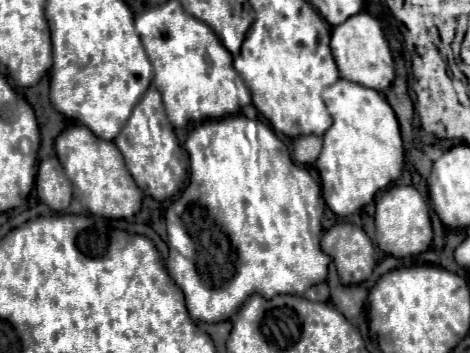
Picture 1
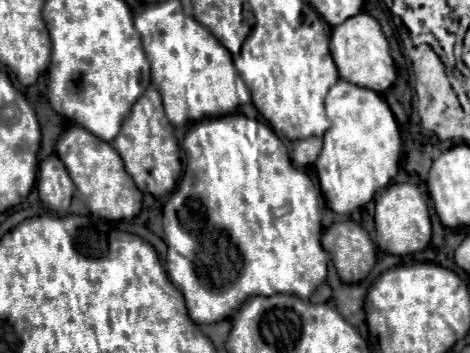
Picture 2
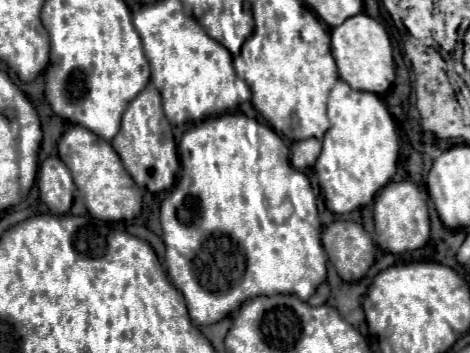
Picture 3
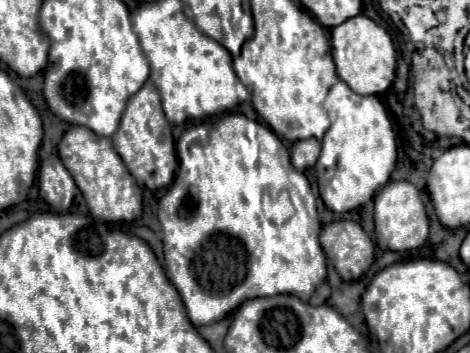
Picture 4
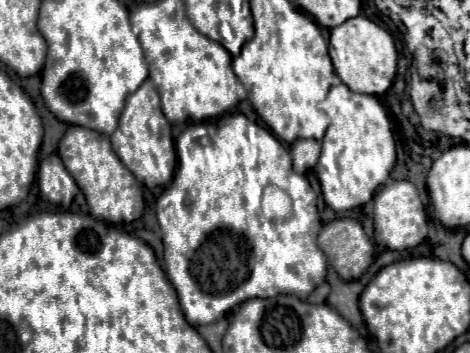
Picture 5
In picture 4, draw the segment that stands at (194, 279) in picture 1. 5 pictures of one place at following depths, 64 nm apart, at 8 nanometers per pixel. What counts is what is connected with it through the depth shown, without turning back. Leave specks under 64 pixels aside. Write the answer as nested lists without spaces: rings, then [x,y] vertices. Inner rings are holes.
[[[224,114],[218,118],[220,120],[216,120],[216,122],[202,122],[198,126],[192,126],[180,136],[180,140],[176,144],[176,152],[180,158],[180,170],[178,170],[178,176],[176,176],[174,184],[170,186],[168,194],[158,204],[158,220],[162,224],[162,234],[164,234],[166,274],[168,274],[170,282],[176,286],[176,290],[180,292],[180,296],[186,304],[188,318],[194,326],[204,326],[204,324],[222,320],[226,314],[230,314],[234,308],[238,308],[240,302],[244,302],[248,298],[294,294],[300,300],[308,302],[308,298],[316,290],[316,286],[326,280],[326,256],[318,242],[318,234],[320,234],[322,226],[320,226],[317,213],[317,197],[312,192],[308,178],[302,172],[296,172],[296,168],[292,168],[286,146],[270,128],[262,126],[256,120],[246,118],[244,114]]]

